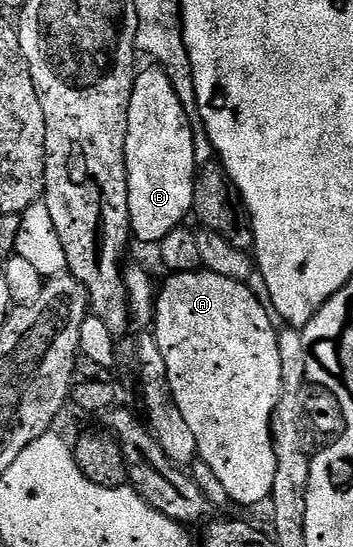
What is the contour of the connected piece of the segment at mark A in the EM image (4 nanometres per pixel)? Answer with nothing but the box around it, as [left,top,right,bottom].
[154,270,283,504]

